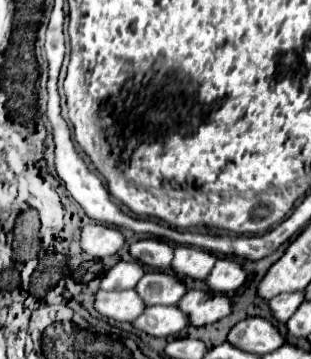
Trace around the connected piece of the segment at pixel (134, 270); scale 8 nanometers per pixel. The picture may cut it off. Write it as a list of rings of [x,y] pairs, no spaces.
[[[118,261],[112,269],[102,275],[100,289],[134,289],[140,277],[144,275],[144,267],[136,261]]]

